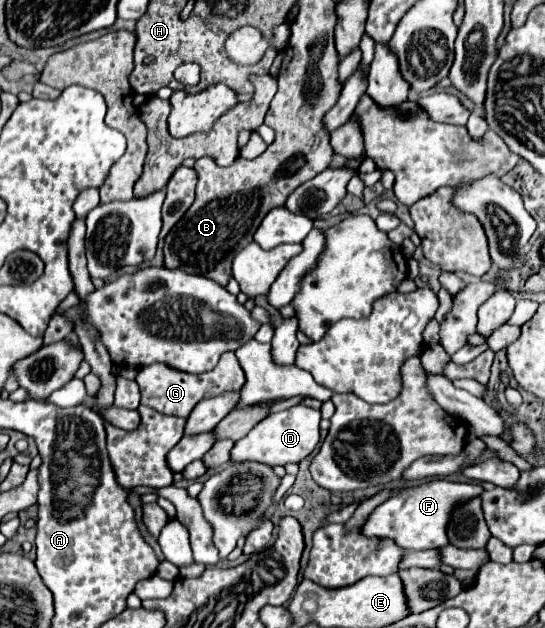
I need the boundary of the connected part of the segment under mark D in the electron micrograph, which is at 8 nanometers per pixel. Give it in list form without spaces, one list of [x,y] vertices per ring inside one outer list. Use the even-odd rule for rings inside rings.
[[[300,404],[288,410],[270,414],[266,416],[266,420],[256,424],[254,430],[248,432],[248,436],[236,442],[232,450],[232,462],[258,460],[270,466],[276,466],[276,464],[286,466],[288,462],[300,462],[302,458],[306,458],[316,448],[318,440],[320,440],[320,410]]]

